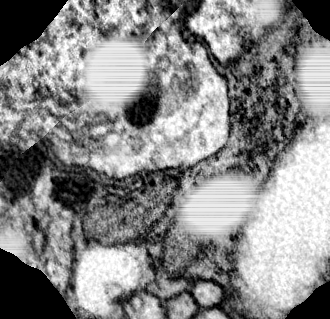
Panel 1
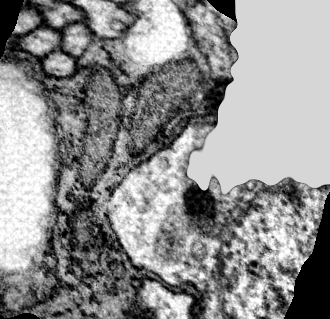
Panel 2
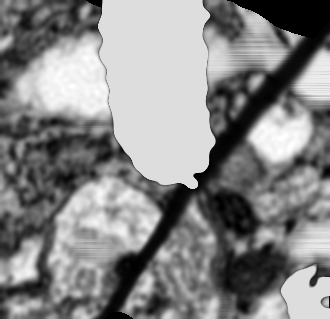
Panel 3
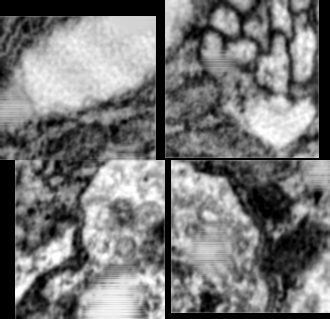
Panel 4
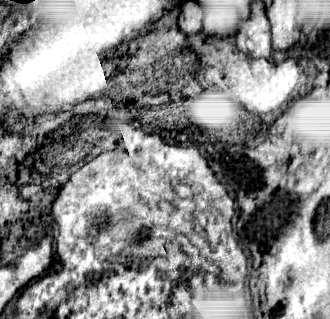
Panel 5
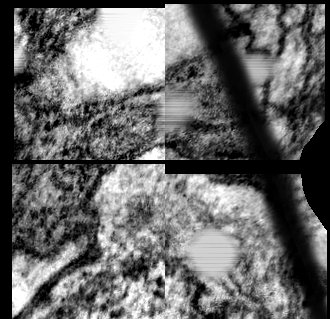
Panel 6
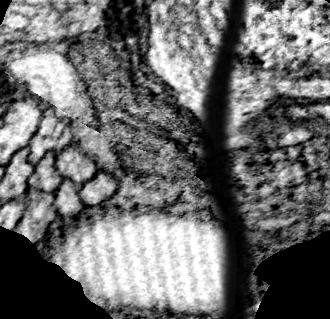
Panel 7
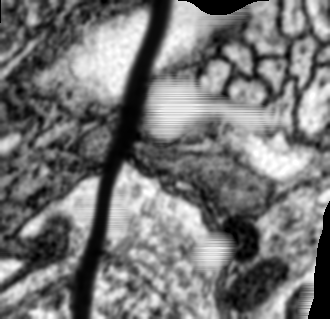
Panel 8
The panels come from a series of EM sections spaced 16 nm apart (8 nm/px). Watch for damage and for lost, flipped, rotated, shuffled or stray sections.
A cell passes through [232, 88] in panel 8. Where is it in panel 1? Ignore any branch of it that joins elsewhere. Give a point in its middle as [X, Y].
[180, 309]

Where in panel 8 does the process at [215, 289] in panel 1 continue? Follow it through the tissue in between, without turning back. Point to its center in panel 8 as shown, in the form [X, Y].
[212, 84]

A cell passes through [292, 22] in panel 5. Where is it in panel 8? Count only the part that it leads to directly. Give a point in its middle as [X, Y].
[313, 114]

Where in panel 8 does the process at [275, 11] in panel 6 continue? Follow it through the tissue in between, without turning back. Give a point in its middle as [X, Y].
[303, 52]

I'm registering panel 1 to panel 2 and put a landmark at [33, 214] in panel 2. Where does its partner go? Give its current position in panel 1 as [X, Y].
[295, 170]

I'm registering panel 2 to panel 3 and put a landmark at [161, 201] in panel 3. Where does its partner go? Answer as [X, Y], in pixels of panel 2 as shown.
[138, 160]

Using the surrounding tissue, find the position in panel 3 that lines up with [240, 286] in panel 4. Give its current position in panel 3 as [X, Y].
[193, 296]

